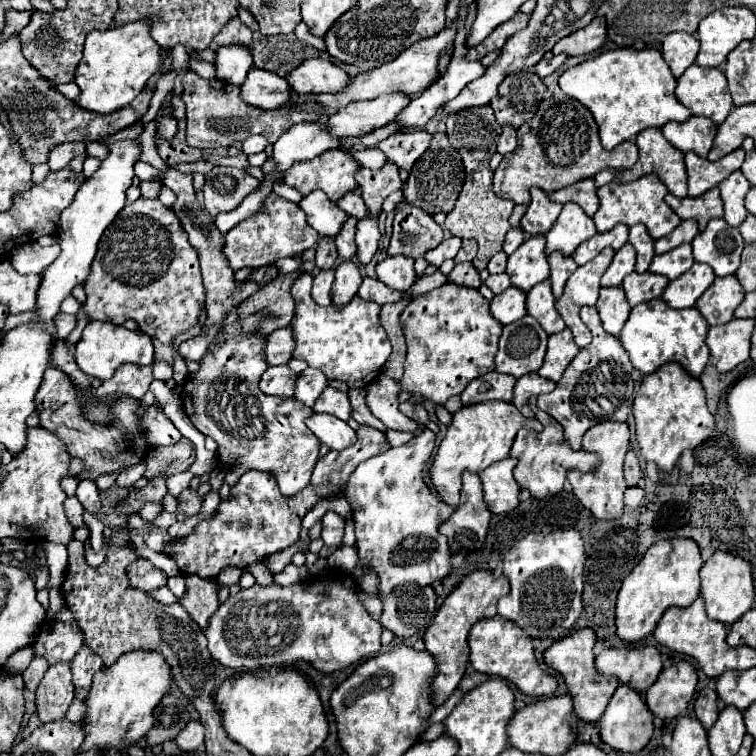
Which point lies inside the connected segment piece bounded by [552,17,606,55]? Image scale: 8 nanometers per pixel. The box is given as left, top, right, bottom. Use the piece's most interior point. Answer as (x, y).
(591, 38)

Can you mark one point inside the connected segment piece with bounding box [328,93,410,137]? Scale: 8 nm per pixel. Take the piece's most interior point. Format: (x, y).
(358, 118)

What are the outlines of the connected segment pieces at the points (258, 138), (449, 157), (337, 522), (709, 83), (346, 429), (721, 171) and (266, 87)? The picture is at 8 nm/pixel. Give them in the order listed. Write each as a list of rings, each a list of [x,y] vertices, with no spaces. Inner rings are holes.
[[[250,135],[250,137],[244,141],[242,151],[244,151],[246,155],[252,155],[252,153],[260,153],[260,151],[264,151],[266,145],[268,145],[266,137],[262,137],[262,135]]]
[[[436,133],[432,137],[430,147],[426,149],[426,153],[410,169],[410,177],[404,183],[402,193],[404,193],[404,199],[410,205],[416,205],[416,207],[420,207],[422,211],[426,211],[430,215],[434,215],[438,211],[450,213],[456,199],[458,199],[462,183],[464,183],[464,165],[462,165],[460,153],[450,145],[446,133]]]
[[[328,511],[322,517],[322,541],[326,547],[340,547],[342,545],[342,537],[344,537],[344,519],[334,513]]]
[[[692,65],[680,79],[676,87],[676,97],[686,105],[692,115],[702,115],[720,125],[732,111],[732,99],[728,91],[728,81],[722,69]]]
[[[314,413],[310,419],[306,419],[306,425],[310,431],[328,447],[334,451],[342,451],[356,441],[356,431],[342,419],[336,419],[332,415]]]
[[[736,149],[728,155],[724,155],[716,163],[710,163],[708,159],[702,159],[690,151],[690,153],[686,153],[684,161],[686,161],[686,169],[688,169],[688,197],[698,197],[698,195],[706,193],[708,189],[716,187],[730,173],[740,169],[740,165],[744,161],[744,149]]]
[[[252,67],[242,85],[242,99],[260,109],[276,109],[294,107],[296,93],[284,77]]]

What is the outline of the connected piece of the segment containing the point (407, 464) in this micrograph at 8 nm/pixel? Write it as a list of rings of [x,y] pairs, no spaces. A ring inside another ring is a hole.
[[[424,429],[422,433],[414,435],[406,445],[390,447],[388,451],[364,461],[356,467],[356,471],[350,475],[350,481],[344,489],[344,497],[350,503],[352,519],[356,525],[356,551],[358,551],[358,565],[352,571],[352,579],[356,583],[362,583],[364,575],[368,571],[378,575],[378,593],[392,593],[396,587],[404,583],[418,583],[418,585],[432,585],[434,581],[444,579],[450,573],[450,549],[446,543],[446,537],[438,533],[438,527],[442,521],[446,521],[454,507],[444,503],[424,481],[424,469],[430,463],[432,451],[436,447],[434,443],[436,435],[430,429]]]

